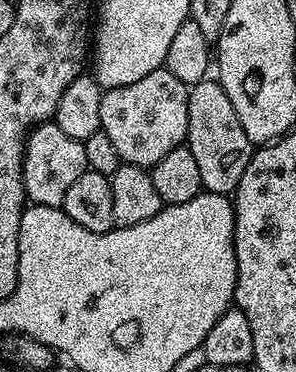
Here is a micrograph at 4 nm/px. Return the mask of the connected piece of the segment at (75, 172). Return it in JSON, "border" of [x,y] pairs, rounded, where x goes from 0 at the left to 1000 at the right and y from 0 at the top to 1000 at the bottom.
{"border":[[[186,331],[115,336],[84,371],[84,425],[71,452],[71,489],[84,497],[84,527],[108,548],[209,559],[226,535],[226,511],[301,452],[284,379],[240,374],[199,352]]]}

